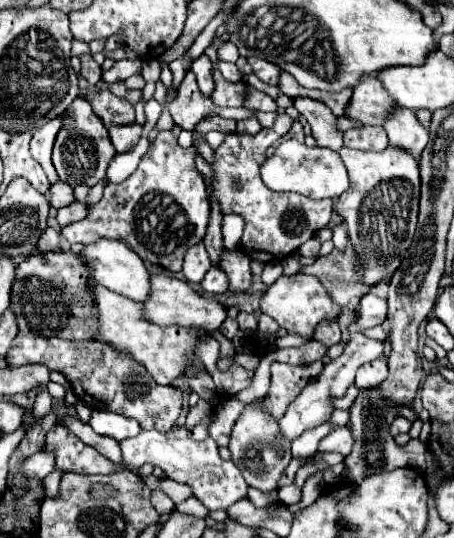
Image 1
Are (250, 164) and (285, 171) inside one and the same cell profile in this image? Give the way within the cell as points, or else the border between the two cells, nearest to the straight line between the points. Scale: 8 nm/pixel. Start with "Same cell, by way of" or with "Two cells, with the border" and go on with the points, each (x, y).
Two cells, with the border (267, 158), (260, 168), (260, 176), (262, 182), (270, 190), (274, 190), (274, 192), (295, 192), (314, 200), (334, 200)

